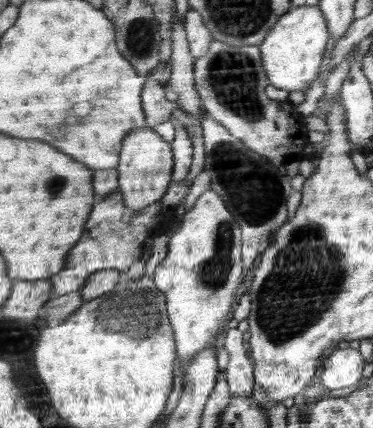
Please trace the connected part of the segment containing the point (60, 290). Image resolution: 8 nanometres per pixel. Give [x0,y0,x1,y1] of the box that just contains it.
[50,188,177,298]

